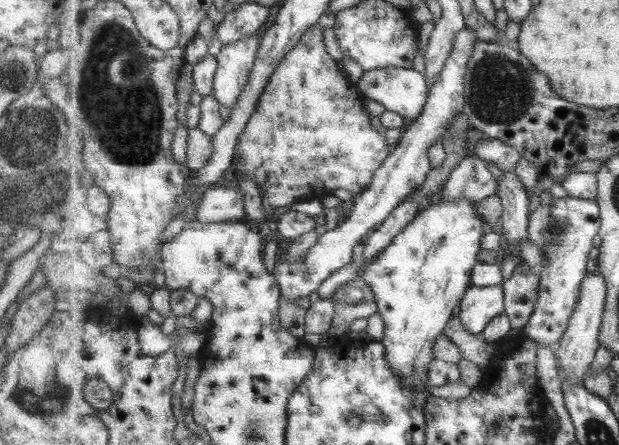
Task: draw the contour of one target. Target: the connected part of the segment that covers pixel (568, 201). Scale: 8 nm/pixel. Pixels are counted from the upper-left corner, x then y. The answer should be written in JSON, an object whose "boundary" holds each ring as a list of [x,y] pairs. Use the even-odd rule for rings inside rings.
{"boundary":[[[556,198],[552,206],[539,205],[530,215],[530,239],[545,251],[547,265],[540,268],[540,294],[529,323],[521,330],[535,342],[555,348],[562,340],[571,313],[581,302],[581,286],[587,272],[589,252],[598,242],[601,209],[598,199]]]}

